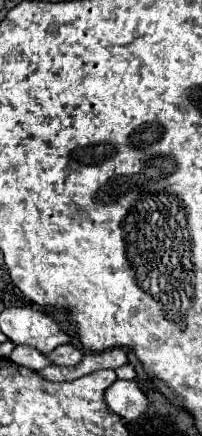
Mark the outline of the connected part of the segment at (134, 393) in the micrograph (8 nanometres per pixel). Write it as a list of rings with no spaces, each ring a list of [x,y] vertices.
[[[116,380],[106,392],[106,404],[112,412],[120,414],[124,420],[136,420],[148,408],[148,396],[138,388],[134,380]]]

